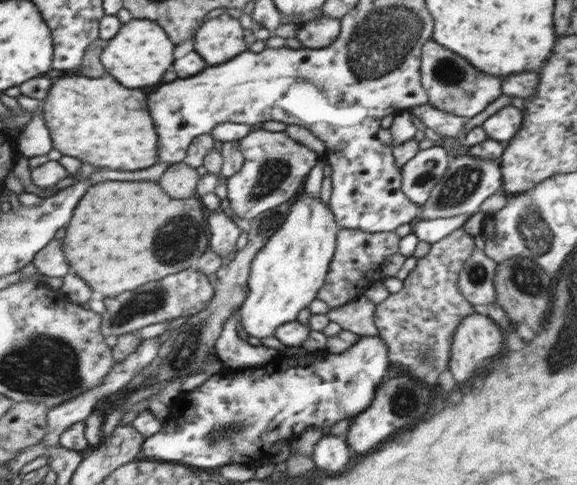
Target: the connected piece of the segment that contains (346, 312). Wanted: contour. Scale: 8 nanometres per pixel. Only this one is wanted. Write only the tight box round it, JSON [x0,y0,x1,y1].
[327,296,376,336]

